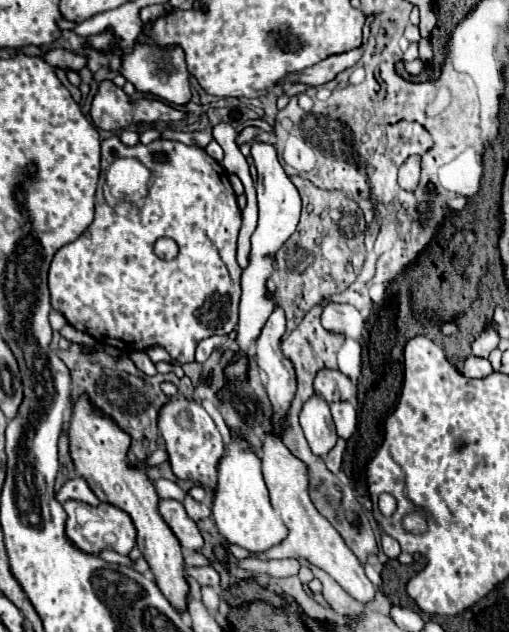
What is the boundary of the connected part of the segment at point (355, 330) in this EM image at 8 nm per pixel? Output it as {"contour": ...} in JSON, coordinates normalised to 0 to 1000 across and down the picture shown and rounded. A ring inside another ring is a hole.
{"contour":[[[644,478],[633,487],[633,516],[648,525],[664,525],[664,528],[711,538],[711,528],[719,522],[719,506],[688,481]]]}

